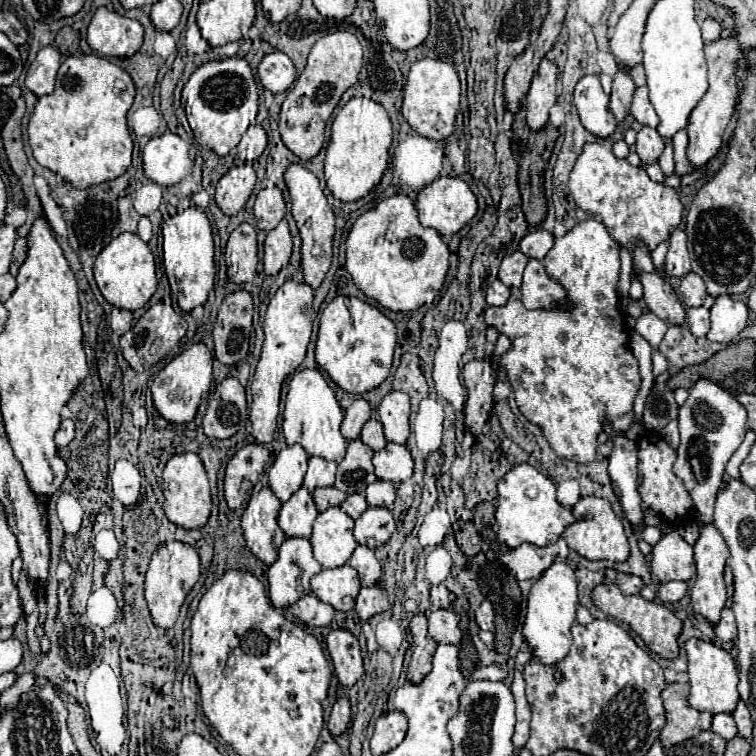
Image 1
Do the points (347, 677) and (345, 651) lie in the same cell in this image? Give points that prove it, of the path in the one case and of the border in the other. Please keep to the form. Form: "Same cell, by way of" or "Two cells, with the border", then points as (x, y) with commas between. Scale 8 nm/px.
Same cell, by way of (351, 665)

